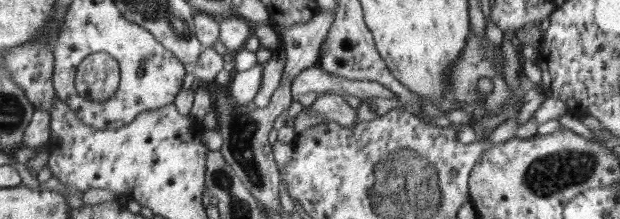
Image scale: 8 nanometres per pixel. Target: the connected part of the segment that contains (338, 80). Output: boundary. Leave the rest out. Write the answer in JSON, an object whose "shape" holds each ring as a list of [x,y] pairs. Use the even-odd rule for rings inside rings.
{"shape":[[[318,65],[301,71],[293,80],[290,99],[299,101],[304,107],[315,103],[317,97],[325,93],[337,93],[342,98],[343,95],[353,95],[360,100],[368,97],[395,97],[379,83],[367,80],[349,80],[334,74],[325,72]]]}

